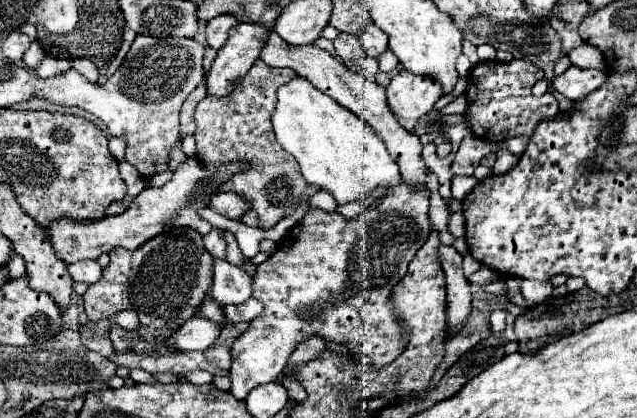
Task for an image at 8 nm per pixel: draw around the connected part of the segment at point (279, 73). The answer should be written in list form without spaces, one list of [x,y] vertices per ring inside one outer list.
[[[256,60],[250,72],[236,84],[236,88],[228,94],[228,98],[206,96],[196,106],[196,144],[198,158],[210,168],[218,168],[220,164],[248,160],[252,168],[240,174],[234,174],[226,184],[220,186],[222,192],[234,190],[252,202],[252,208],[260,216],[260,228],[268,230],[278,220],[288,216],[296,206],[296,200],[302,198],[308,182],[302,178],[300,166],[294,156],[290,156],[278,142],[274,140],[274,130],[270,122],[270,114],[276,106],[276,90],[296,76],[290,68],[270,68],[262,60]]]

